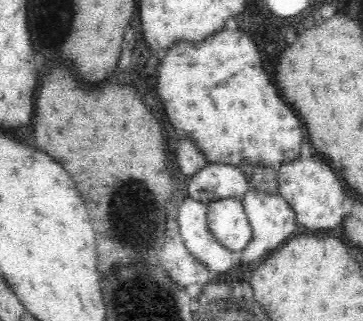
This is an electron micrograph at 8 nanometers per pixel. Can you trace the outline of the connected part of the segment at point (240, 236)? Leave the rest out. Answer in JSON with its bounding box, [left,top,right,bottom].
[207,198,251,253]

